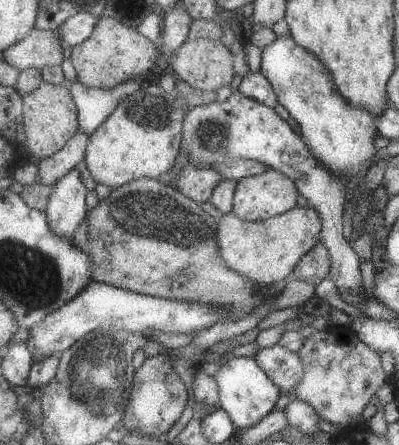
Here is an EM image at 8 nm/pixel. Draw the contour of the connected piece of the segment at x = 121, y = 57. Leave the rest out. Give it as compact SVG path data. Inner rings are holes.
M101 16L88 40L73 47L71 56L78 80L87 87L113 89L123 82L145 77L154 66L161 63L155 44L121 22Z

